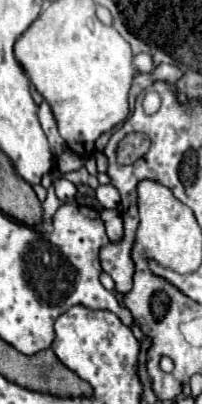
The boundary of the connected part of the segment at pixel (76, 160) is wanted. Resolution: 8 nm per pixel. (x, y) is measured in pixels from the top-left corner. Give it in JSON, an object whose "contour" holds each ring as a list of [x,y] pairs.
{"contour":[[[66,149],[60,157],[58,157],[58,169],[60,171],[74,171],[74,169],[80,169],[84,165],[84,159],[80,155],[76,155],[74,151]]]}

